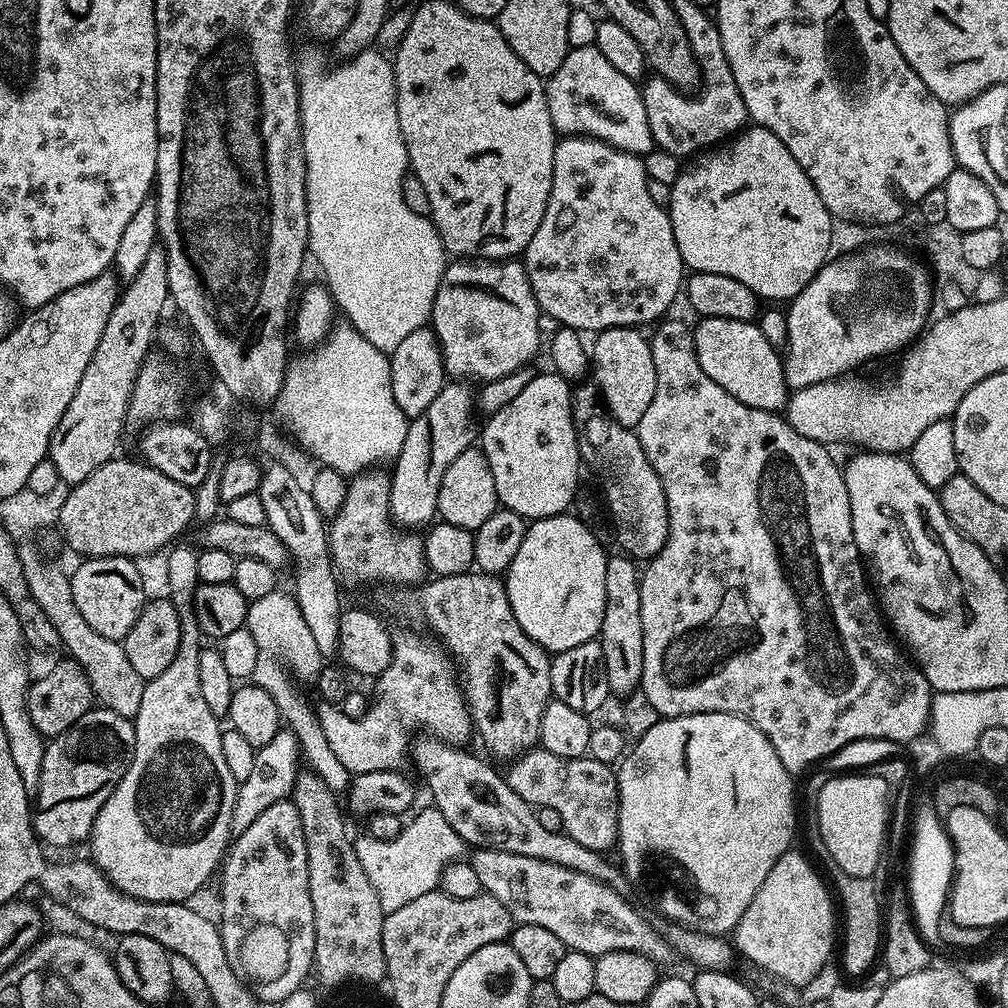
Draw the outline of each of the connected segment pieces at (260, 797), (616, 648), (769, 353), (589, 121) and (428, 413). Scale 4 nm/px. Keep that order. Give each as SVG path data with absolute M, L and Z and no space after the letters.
M287 726L281 727L280 732L274 734L274 738L270 738L270 742L266 742L266 746L256 749L254 767L250 770L250 775L247 776L246 782L239 784L236 789L236 801L234 802L234 814L232 815L232 836L241 836L246 830L246 826L250 826L250 822L254 822L254 818L258 818L258 814L263 814L269 806L274 806L274 802L282 802L289 799L296 785L296 776L301 771L302 753L298 738Z
M627 554L615 555L609 555L606 562L606 610L602 614L598 639L606 658L608 691L613 697L625 698L640 688L642 678L641 569L633 557Z
M709 316L703 317L699 323L700 325L695 325L692 337L698 366L702 366L702 370L706 370L706 378L714 378L714 382L718 382L718 386L722 386L722 390L726 390L726 394L738 398L738 402L742 402L746 406L779 413L787 405L790 389L784 380L781 353L778 351L777 345L766 342L766 334L762 334L759 323L752 320L710 318Z
M595 44L569 48L562 66L546 80L552 124L564 136L592 136L618 150L643 157L644 152L653 151L654 145L640 89L641 85L626 78Z
M448 382L438 398L426 406L421 416L411 417L406 430L406 442L390 468L389 517L401 529L420 530L433 523L437 515L438 490L442 486L442 474L450 467L450 462L462 454L462 450L473 447L478 432L472 429L472 408L474 412L474 392L464 382Z

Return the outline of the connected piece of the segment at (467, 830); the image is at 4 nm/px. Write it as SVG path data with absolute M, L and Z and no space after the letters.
M425 732L415 735L409 745L411 761L415 762L422 775L428 776L428 786L434 798L433 805L454 828L456 834L463 839L465 845L472 848L496 849L520 856L530 856L530 858L552 862L558 866L584 873L592 879L609 885L616 891L622 892L627 889L627 877L617 863L615 865L606 860L607 857L603 853L590 851L563 831L548 832L542 828L533 806L514 792L501 773L499 775L486 761L464 751L468 750L447 744L444 740Z

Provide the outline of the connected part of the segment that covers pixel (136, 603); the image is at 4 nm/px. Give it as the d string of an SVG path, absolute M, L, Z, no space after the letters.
M93 556L71 569L74 606L93 630L102 638L123 641L124 635L138 622L138 614L144 608L144 580L136 569L137 561L127 556Z

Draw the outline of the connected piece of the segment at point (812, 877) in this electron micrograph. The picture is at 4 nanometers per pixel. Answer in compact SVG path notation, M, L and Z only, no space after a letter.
M789 850L774 862L734 929L739 955L741 952L750 963L769 972L769 977L797 986L808 984L829 963L828 955L834 952L832 935L838 932L829 885L820 881L819 874L812 869L813 861L805 856Z

